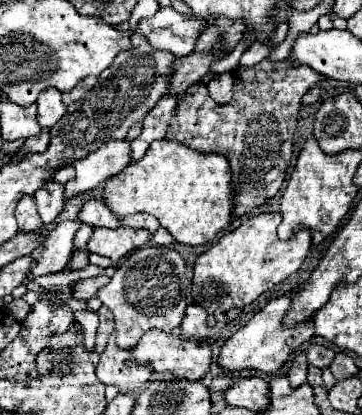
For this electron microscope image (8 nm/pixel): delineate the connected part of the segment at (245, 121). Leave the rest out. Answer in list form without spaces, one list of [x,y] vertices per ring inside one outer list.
[[[263,59],[253,67],[235,69],[233,77],[235,93],[227,105],[213,103],[205,85],[193,87],[189,95],[181,95],[165,139],[183,143],[201,153],[221,153],[229,159],[237,199],[233,215],[239,217],[281,189],[291,163],[301,97],[325,77],[311,67],[291,63],[289,59],[277,63]]]

